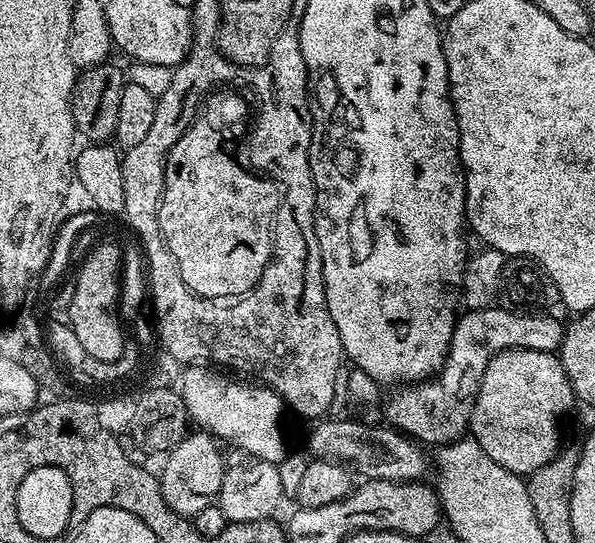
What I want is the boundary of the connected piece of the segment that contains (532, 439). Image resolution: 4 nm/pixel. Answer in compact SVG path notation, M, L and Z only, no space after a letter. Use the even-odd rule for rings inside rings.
M510 347L506 351L496 353L488 361L484 375L478 386L478 394L474 396L474 408L470 410L469 434L496 461L496 465L504 465L512 473L529 477L544 465L553 461L560 450L558 442L562 439L561 419L576 407L574 390L568 381L568 373L564 369L561 358L552 351L537 351L523 347Z

